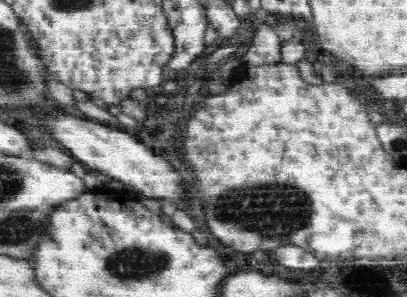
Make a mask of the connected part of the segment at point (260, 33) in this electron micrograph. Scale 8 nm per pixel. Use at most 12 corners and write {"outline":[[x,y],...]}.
{"outline":[[270,22],[255,26],[242,64],[281,62],[282,43]]}

